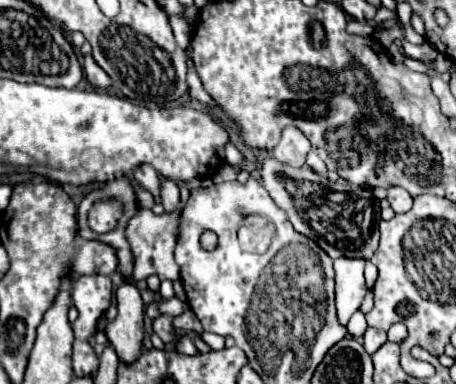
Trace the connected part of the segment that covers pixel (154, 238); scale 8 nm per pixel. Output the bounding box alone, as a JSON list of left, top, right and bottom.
[125,209,179,283]

